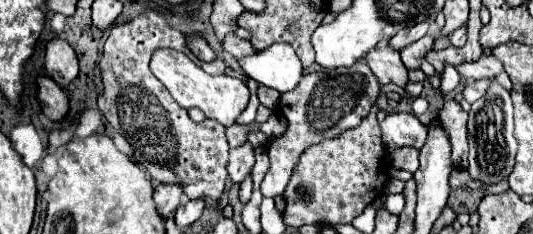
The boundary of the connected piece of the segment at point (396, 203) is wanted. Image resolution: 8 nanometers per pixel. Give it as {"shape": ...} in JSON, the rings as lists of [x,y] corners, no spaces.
{"shape":[[[389,194],[387,200],[385,200],[385,208],[387,208],[387,212],[397,216],[401,212],[401,208],[403,208],[403,202],[405,202],[405,198],[401,194]]]}

